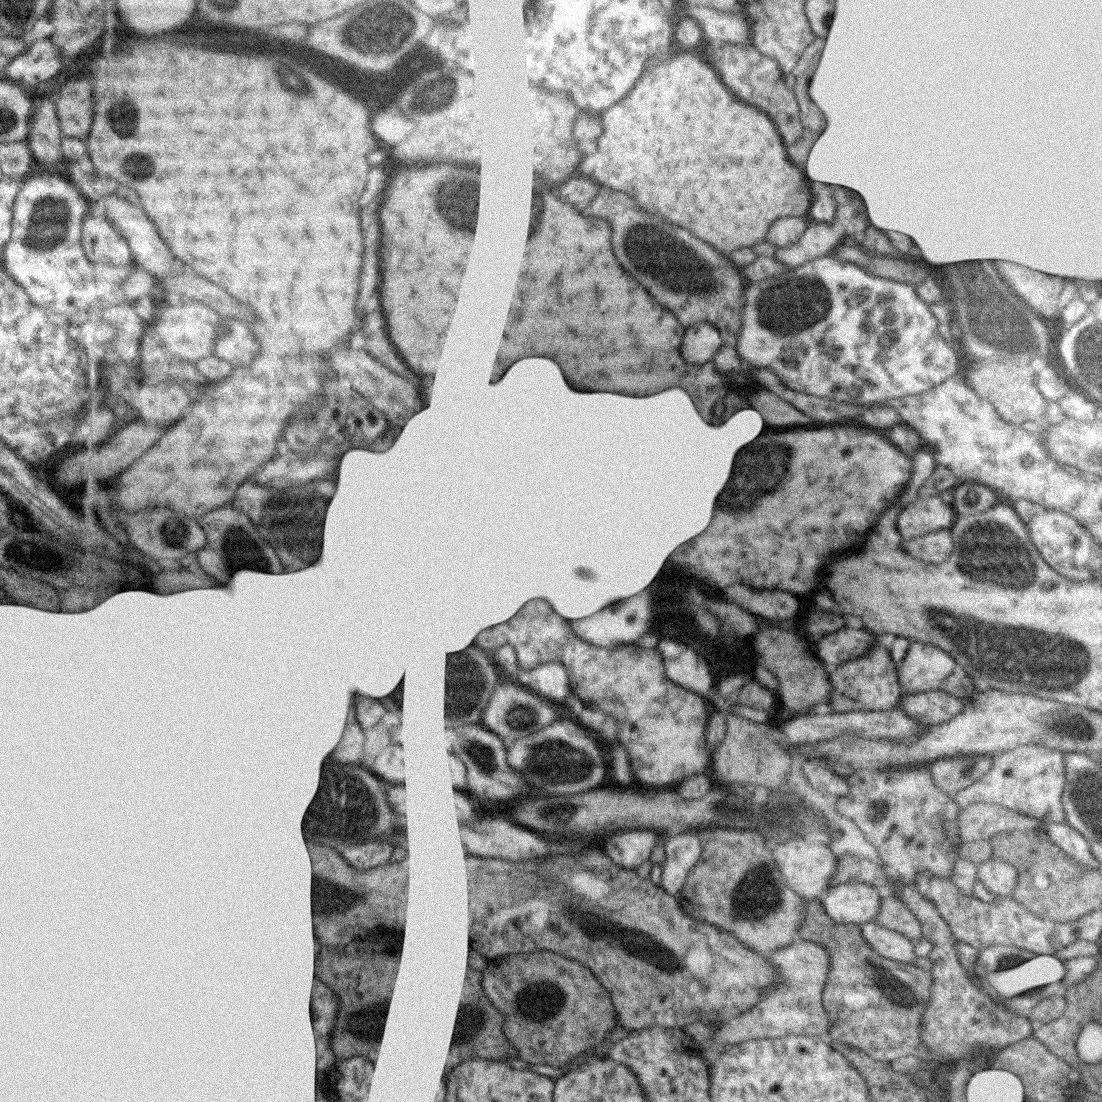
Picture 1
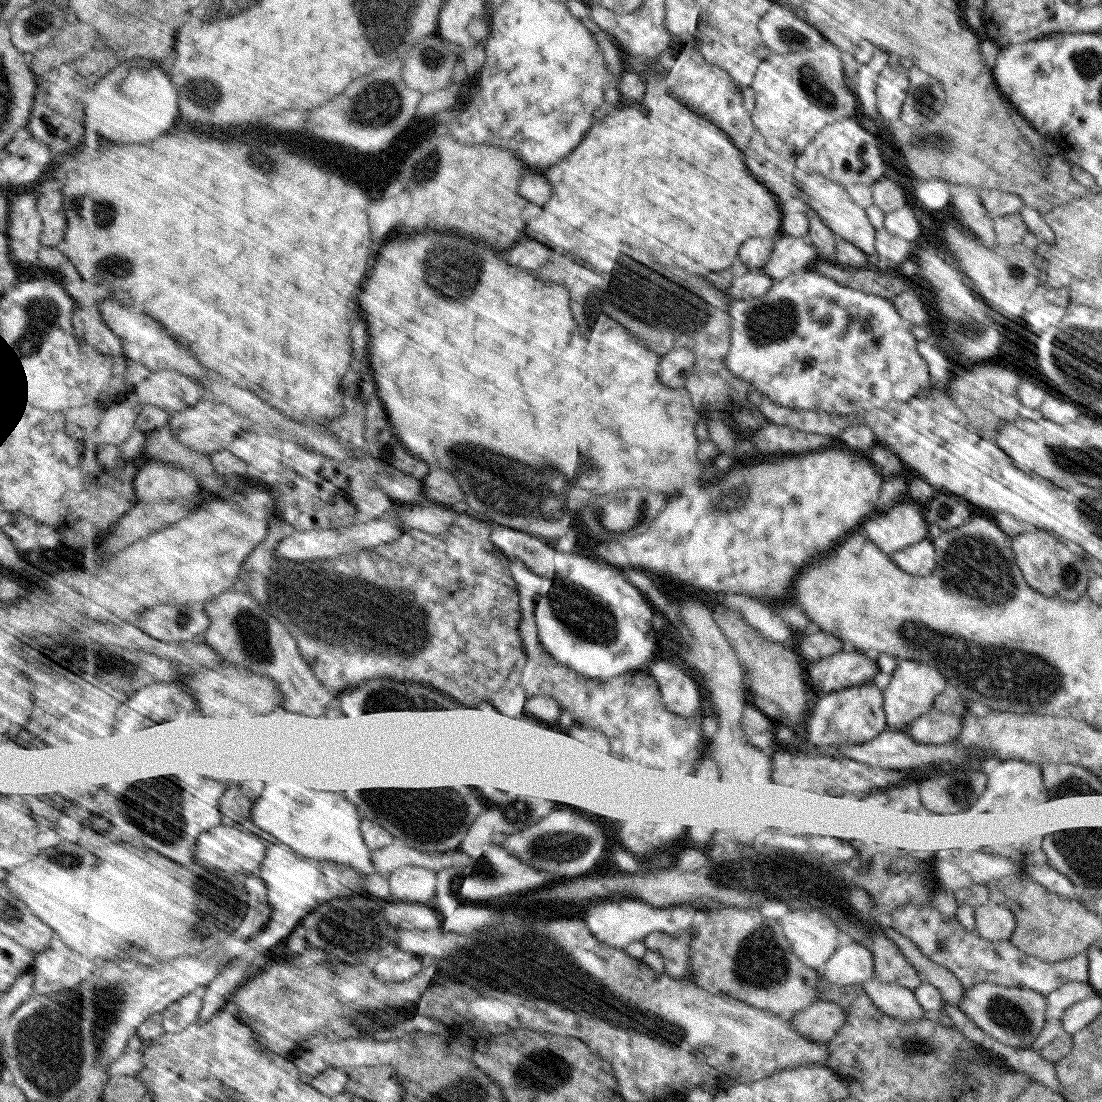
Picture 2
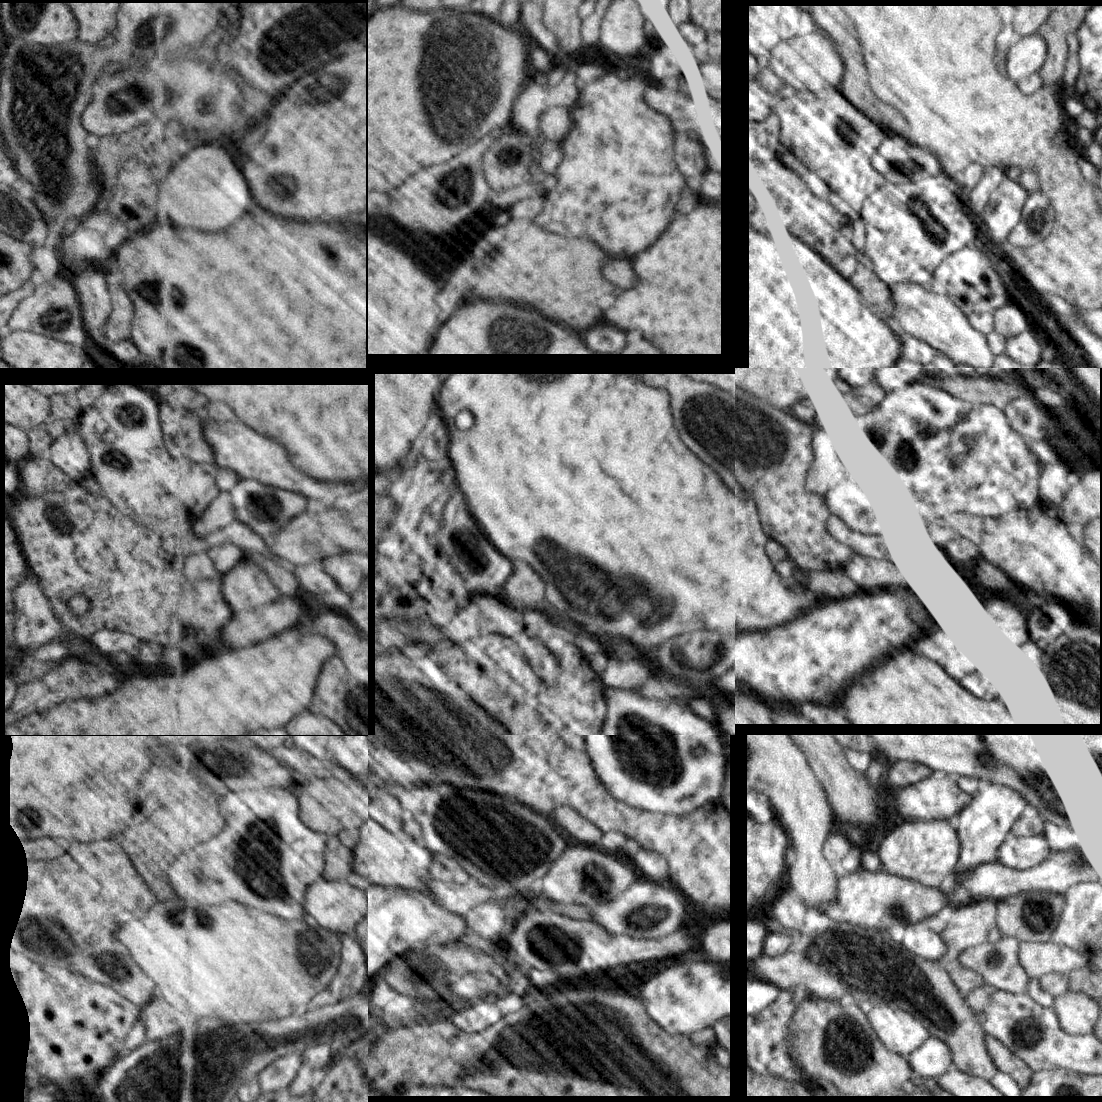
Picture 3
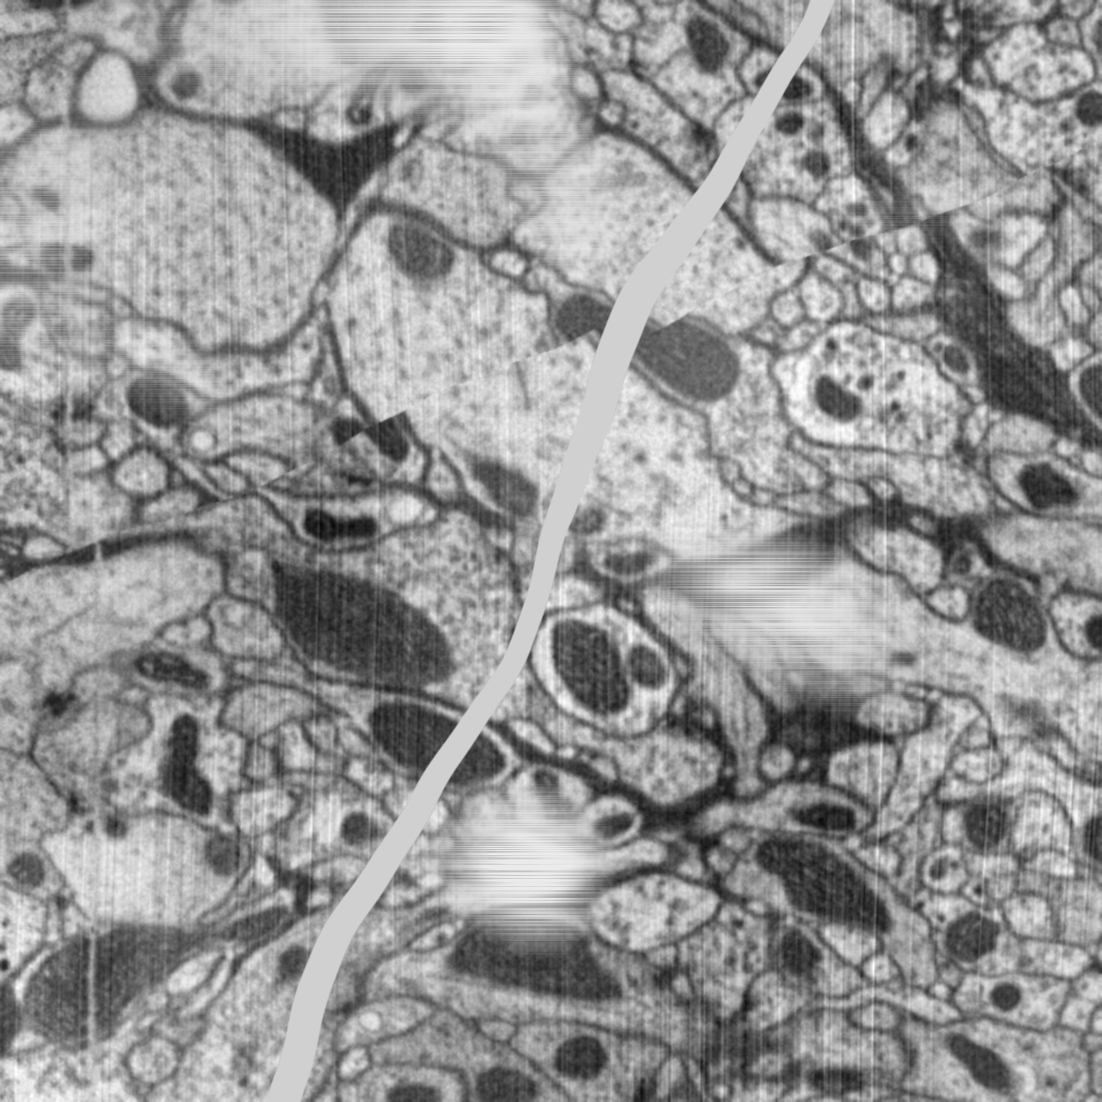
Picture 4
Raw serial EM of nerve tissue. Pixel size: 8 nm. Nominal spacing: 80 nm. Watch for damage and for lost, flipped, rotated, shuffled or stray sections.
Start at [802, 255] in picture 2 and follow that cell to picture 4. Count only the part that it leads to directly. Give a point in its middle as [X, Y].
[822, 300]

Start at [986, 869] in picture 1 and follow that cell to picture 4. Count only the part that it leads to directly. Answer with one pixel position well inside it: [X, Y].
[1028, 916]

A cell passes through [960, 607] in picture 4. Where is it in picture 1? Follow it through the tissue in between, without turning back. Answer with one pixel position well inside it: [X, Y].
[933, 548]

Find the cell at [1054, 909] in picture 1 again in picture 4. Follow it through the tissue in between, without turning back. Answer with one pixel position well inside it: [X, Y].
[1085, 914]

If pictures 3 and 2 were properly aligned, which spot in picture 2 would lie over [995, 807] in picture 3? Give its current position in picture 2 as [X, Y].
[917, 682]

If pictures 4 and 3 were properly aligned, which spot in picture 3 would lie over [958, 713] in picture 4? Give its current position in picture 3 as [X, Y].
[1008, 801]

